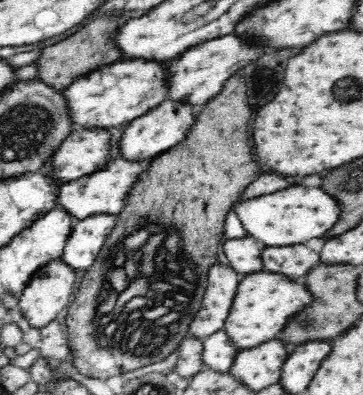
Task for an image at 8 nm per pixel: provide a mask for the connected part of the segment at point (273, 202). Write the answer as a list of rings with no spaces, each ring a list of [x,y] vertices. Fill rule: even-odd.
[[[291,186],[247,200],[237,208],[237,214],[249,237],[263,242],[265,246],[287,246],[309,242],[311,238],[321,238],[337,224],[341,212],[341,202],[319,186]]]

